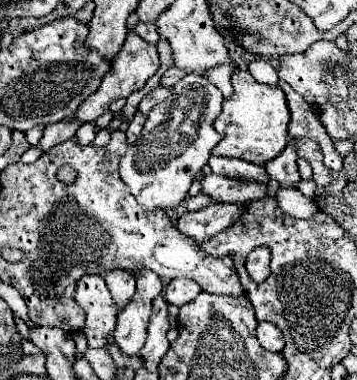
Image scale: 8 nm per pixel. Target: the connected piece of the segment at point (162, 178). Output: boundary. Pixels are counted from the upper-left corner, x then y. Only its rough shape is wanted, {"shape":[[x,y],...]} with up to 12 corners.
{"shape":[[190,73],[148,113],[120,177],[144,209],[184,201],[220,141],[222,93]]}

